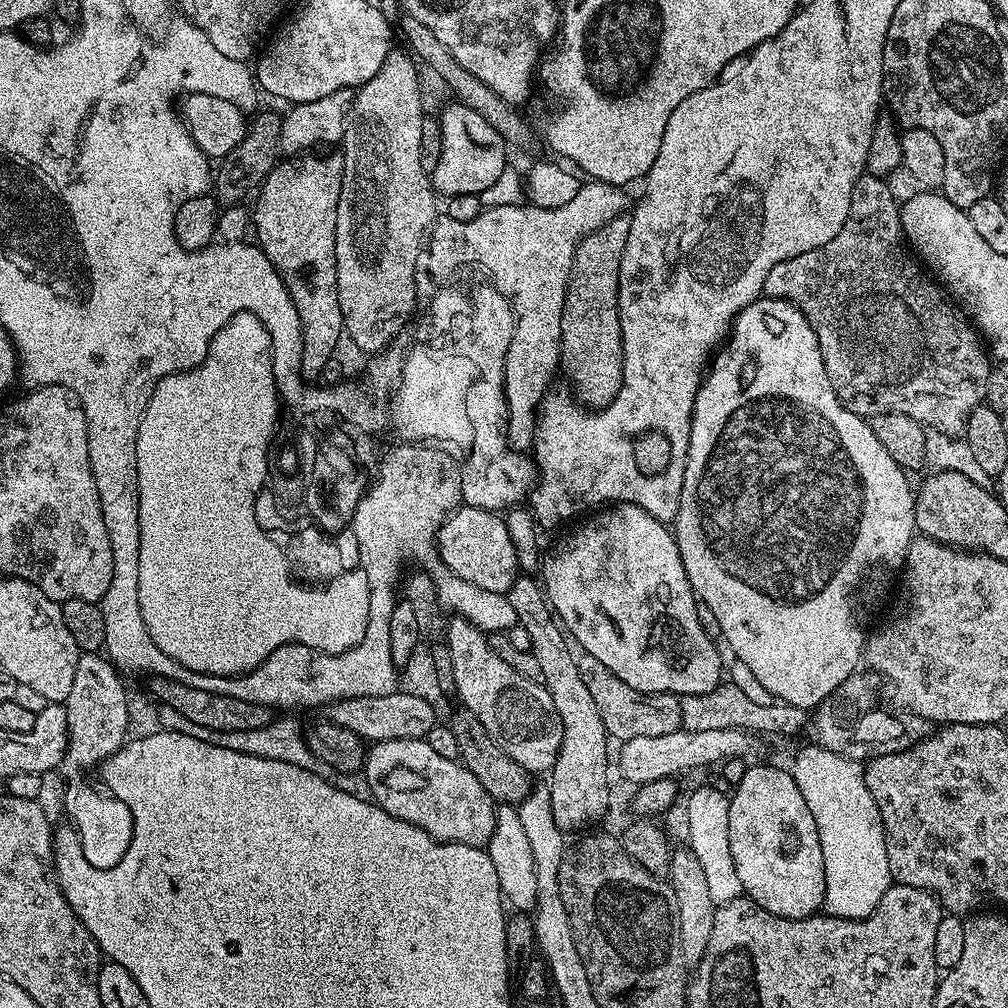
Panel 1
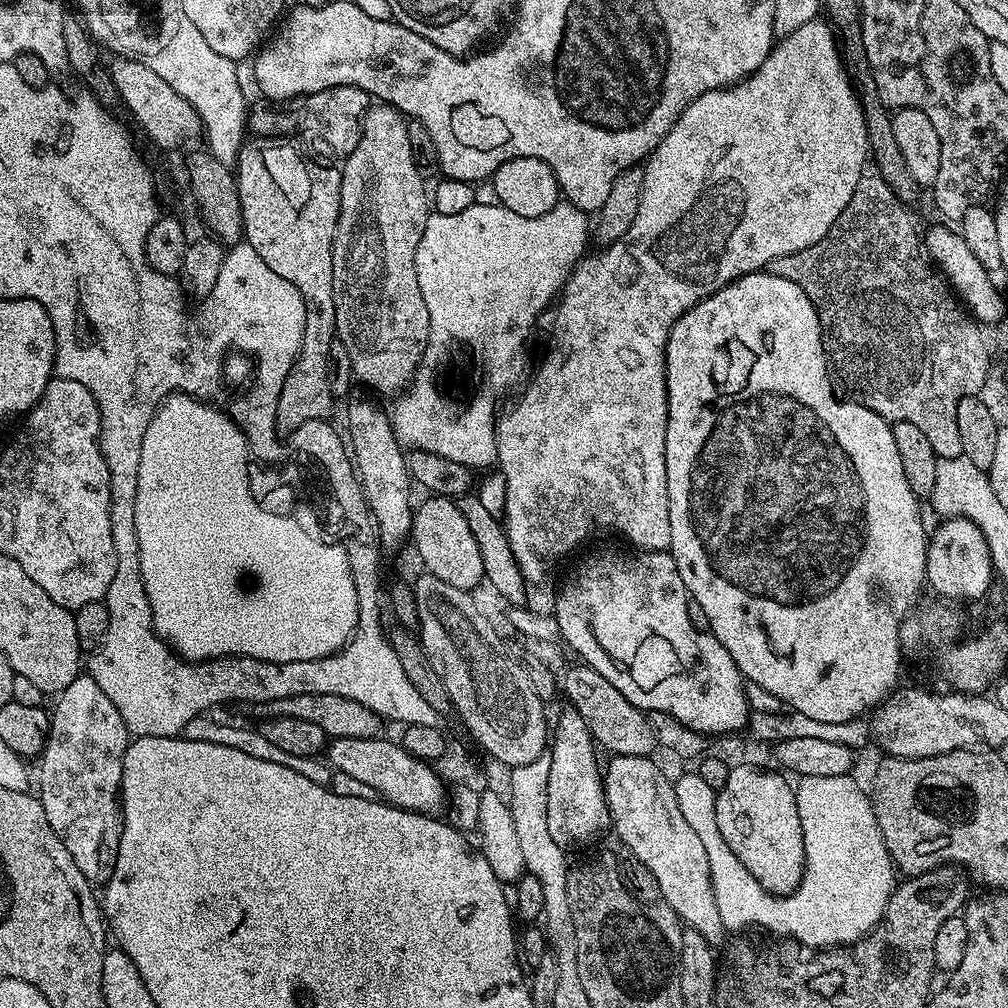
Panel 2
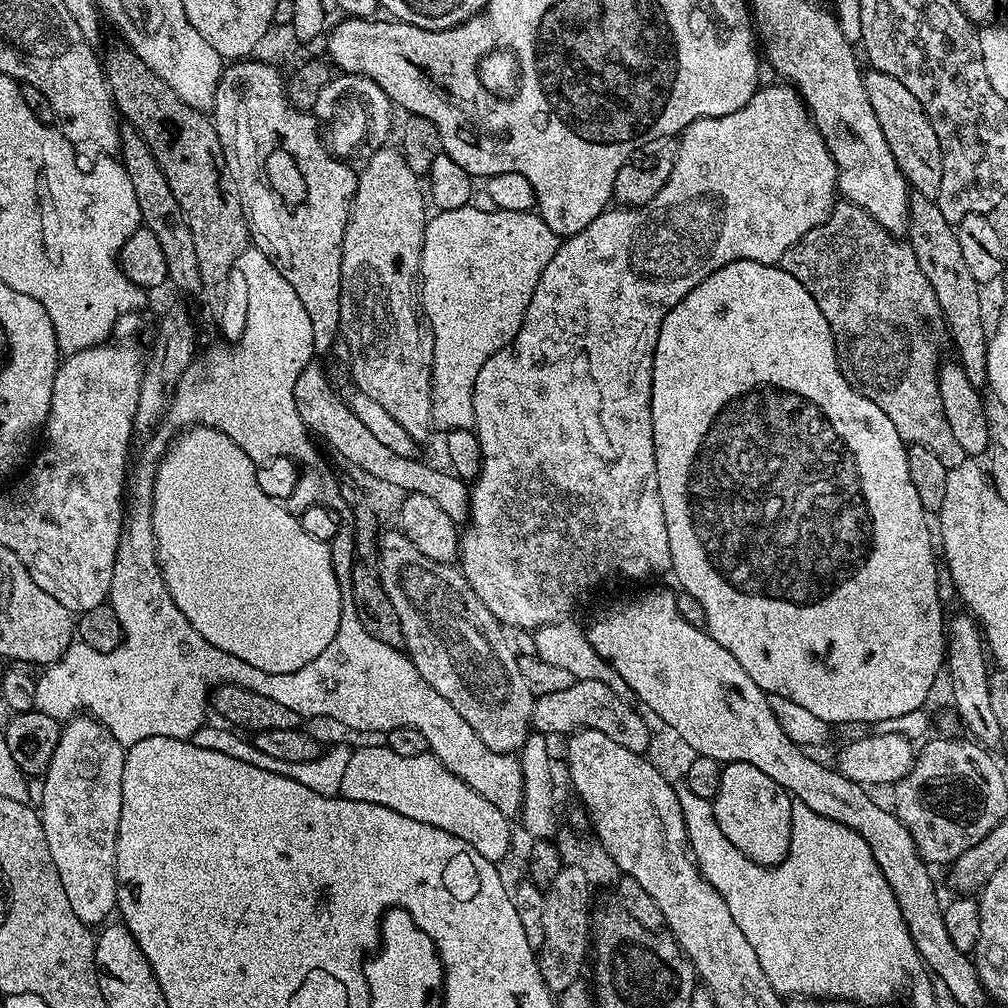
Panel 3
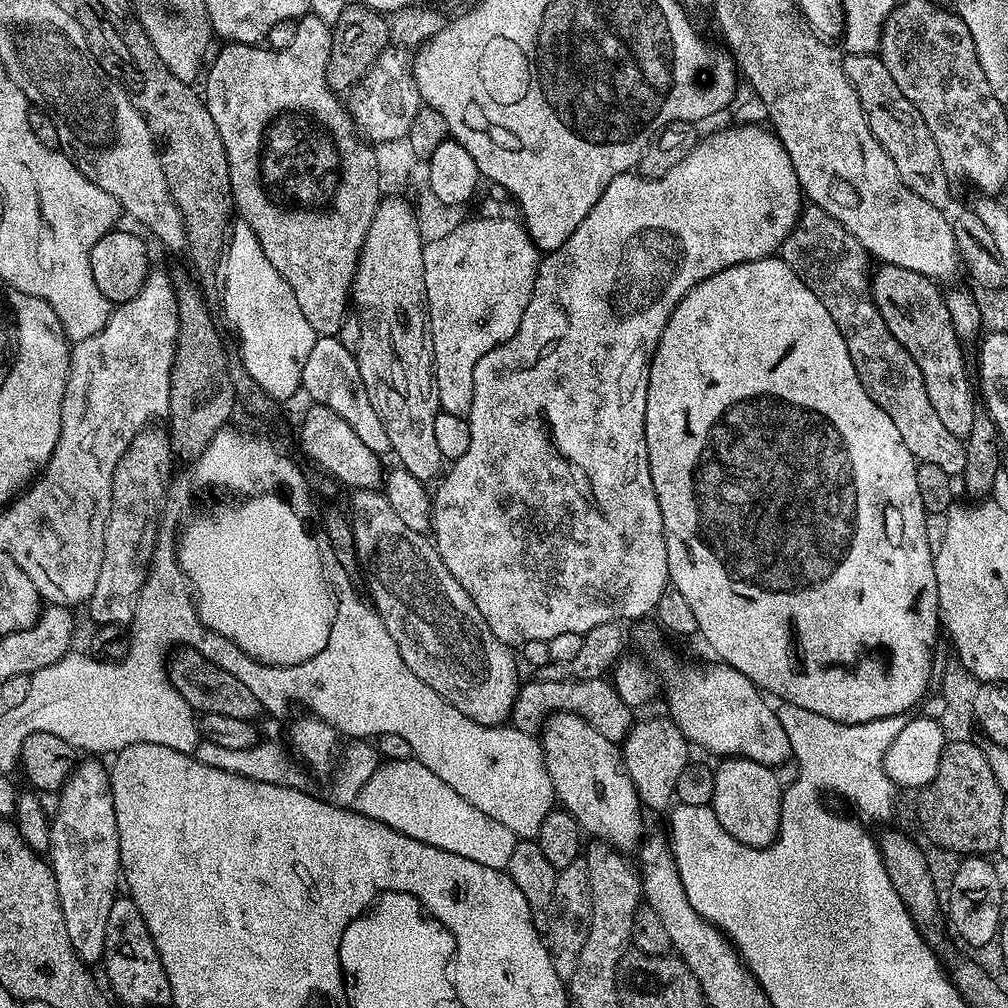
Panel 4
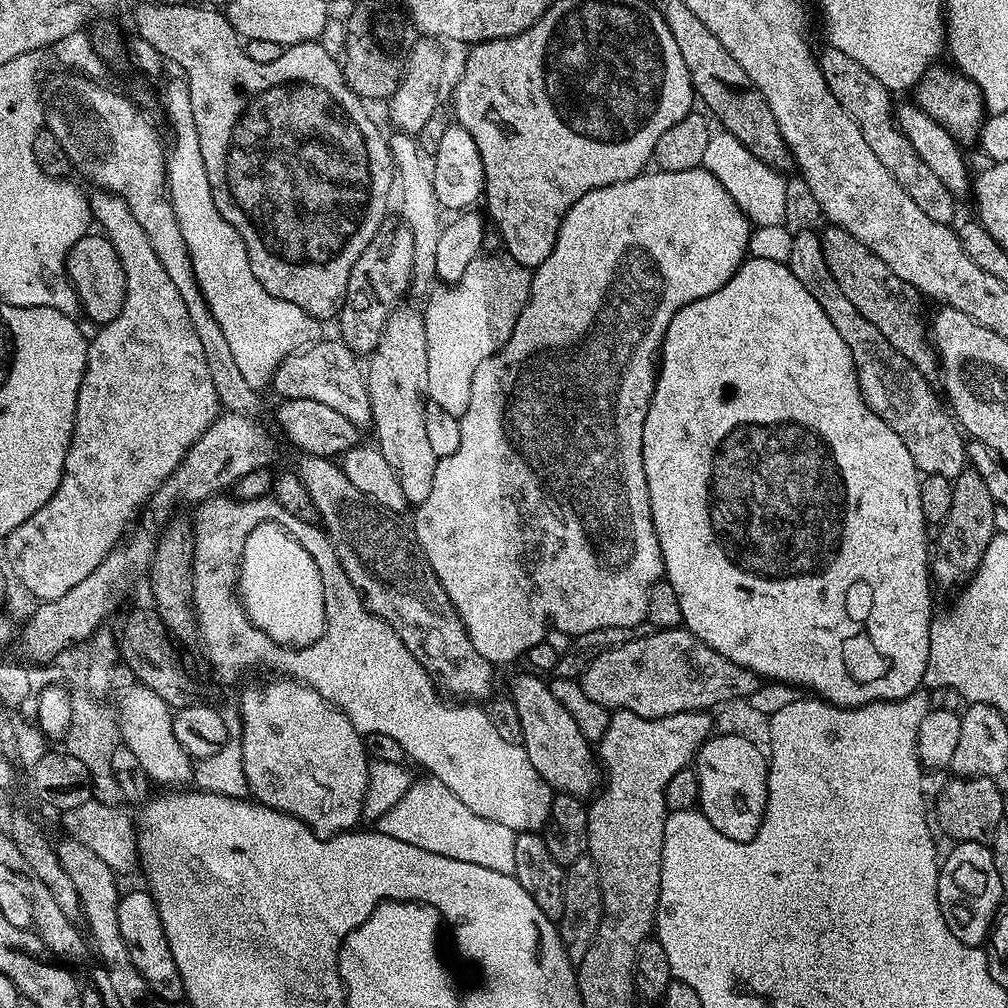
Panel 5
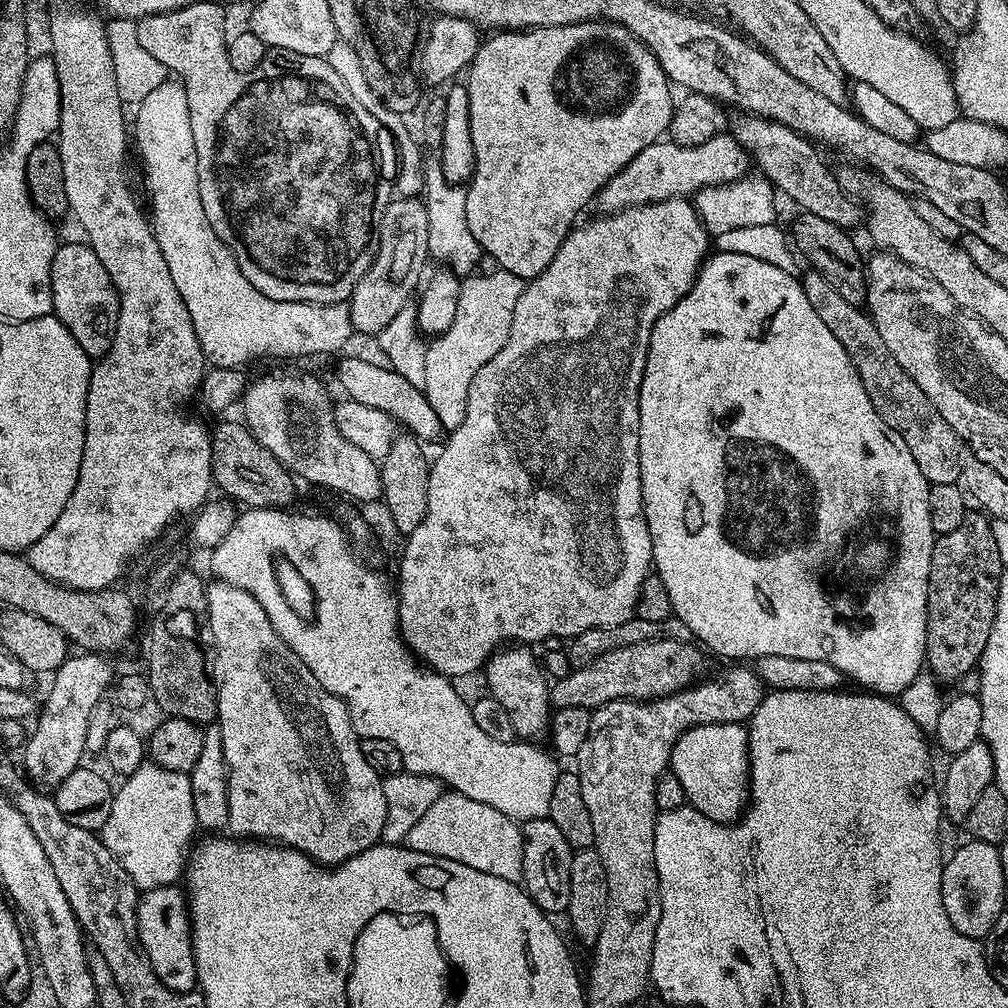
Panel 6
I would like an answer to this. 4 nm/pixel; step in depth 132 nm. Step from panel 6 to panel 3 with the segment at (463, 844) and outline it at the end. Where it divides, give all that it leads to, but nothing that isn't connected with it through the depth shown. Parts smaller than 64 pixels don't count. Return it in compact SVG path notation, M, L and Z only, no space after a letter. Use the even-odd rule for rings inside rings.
M383 743L372 744L369 748L355 749L351 753L346 770L342 773L339 795L347 800L357 800L358 802L374 802L378 806L386 806L390 810L398 810L398 814L406 814L406 818L414 818L414 822L426 822L426 826L438 826L438 830L446 830L446 834L454 834L454 838L462 838L482 858L493 862L500 862L500 859L508 852L508 847L512 844L512 828L509 817L494 806L494 802L486 802L478 790L466 786L462 778L458 778L437 756L426 751L416 757L402 757L394 750L388 748Z

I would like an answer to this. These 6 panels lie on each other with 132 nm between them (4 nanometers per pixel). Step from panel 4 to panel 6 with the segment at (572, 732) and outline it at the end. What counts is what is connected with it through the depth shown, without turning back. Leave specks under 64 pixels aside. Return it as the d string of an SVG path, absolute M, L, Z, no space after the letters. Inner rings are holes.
M504 646L488 657L482 677L488 683L487 691L509 715L509 722L517 737L532 742L550 728L550 688L545 680L545 669L535 652L528 646Z

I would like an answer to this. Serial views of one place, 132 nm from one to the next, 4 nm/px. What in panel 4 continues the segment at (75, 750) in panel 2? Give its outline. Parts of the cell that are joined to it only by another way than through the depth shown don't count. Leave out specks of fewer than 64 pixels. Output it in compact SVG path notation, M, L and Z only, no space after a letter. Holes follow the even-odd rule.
M84 758L72 769L72 777L64 783L58 793L60 801L56 804L56 813L50 816L49 848L46 853L52 869L52 877L56 883L56 893L60 899L62 918L66 922L66 934L70 938L70 946L77 959L85 966L99 965L104 959L104 943L106 942L106 917L110 915L110 906L118 899L116 884L121 883L120 851L118 838L120 830L114 818L114 802L112 801L112 781L109 771L99 764L99 759Z

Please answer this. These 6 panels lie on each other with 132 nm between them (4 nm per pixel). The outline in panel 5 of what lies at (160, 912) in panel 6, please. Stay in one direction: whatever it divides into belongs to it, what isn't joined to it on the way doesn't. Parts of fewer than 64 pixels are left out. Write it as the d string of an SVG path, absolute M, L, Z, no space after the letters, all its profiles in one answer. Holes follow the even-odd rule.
M125 891L118 902L118 930L122 930L122 938L130 950L130 962L146 978L150 990L158 998L179 1005L185 999L184 979L178 974L178 966L174 966L174 954L170 954L170 946L166 942L166 934L162 930L162 918L156 909L151 892Z

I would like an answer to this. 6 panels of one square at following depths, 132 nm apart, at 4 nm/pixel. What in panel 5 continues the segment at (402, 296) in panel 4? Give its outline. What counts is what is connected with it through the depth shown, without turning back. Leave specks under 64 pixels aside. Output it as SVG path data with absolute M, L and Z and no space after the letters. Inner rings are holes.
M397 306L389 314L385 328L378 338L378 344L371 352L368 366L366 364L367 391L372 407L371 427L376 427L375 447L390 462L398 483L402 486L402 494L406 494L409 505L418 506L426 502L430 495L430 486L434 486L434 470L438 457L430 446L426 435L426 414L424 405L428 394L428 379L426 378L426 326L424 317L412 308Z

